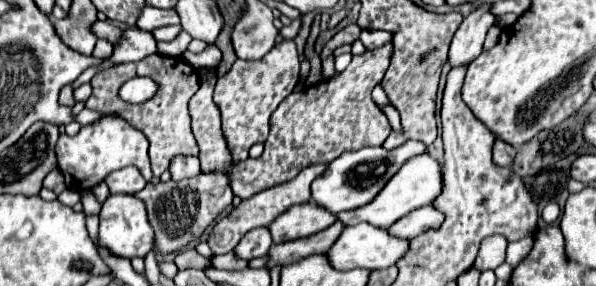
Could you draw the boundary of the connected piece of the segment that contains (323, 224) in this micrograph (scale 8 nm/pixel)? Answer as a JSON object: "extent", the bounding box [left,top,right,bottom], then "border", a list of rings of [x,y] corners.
{"extent":[267,202,335,244],"border":[[[311,202],[299,204],[287,212],[283,212],[277,220],[273,220],[267,228],[275,244],[297,240],[305,236],[313,236],[319,230],[329,228],[335,222],[335,216]]]}

